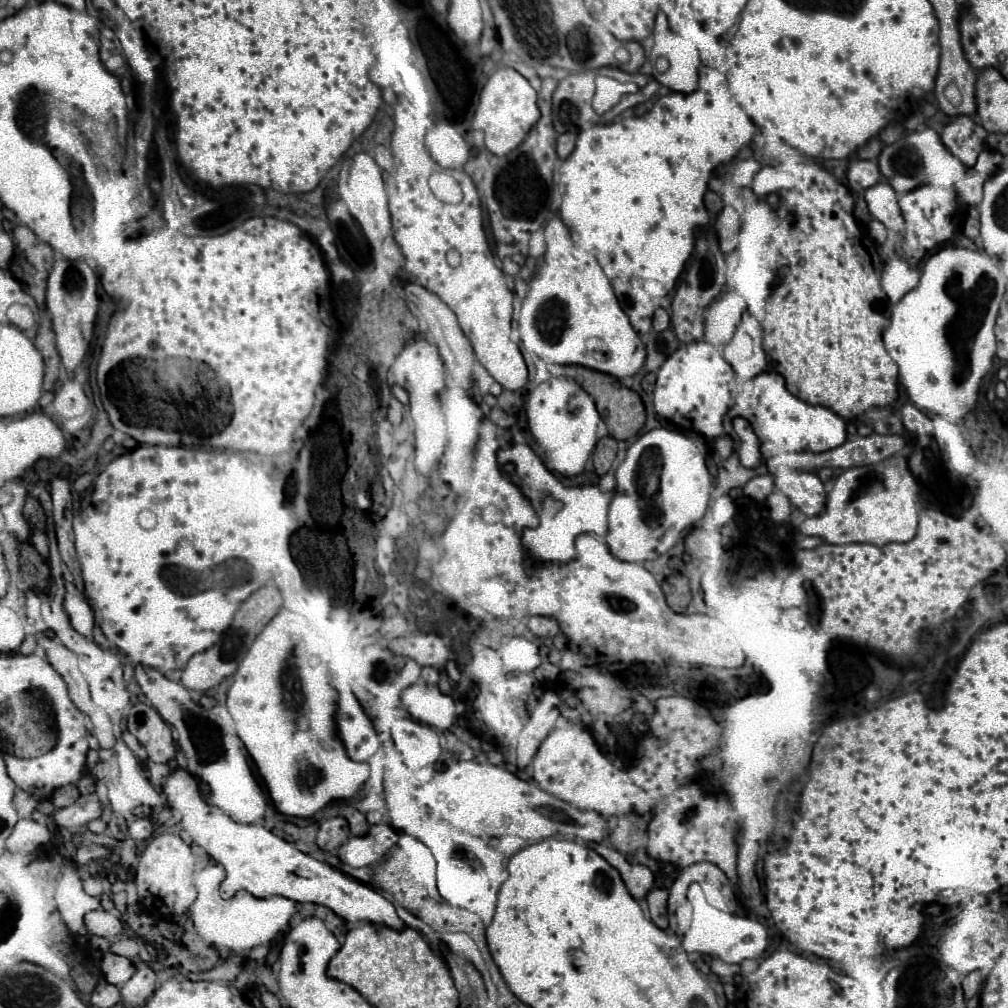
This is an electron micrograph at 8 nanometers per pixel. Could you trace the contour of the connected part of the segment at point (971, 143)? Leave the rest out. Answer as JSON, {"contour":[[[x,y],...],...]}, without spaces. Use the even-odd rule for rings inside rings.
{"contour":[[[965,115],[957,117],[941,133],[943,144],[965,165],[973,165],[973,161],[977,161],[977,153],[985,147],[985,137],[985,129]]]}

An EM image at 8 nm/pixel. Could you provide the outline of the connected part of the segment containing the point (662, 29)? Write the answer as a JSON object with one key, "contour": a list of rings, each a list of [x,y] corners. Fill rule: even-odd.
{"contour":[[[657,13],[653,37],[655,45],[651,49],[651,61],[657,57],[669,61],[669,69],[665,73],[655,73],[655,79],[675,93],[693,93],[693,89],[697,89],[697,73],[701,65],[695,45],[671,31],[665,13]]]}

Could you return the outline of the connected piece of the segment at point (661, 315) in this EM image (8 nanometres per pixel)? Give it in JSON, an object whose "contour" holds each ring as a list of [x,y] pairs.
{"contour":[[[657,309],[653,315],[653,329],[655,331],[665,331],[669,327],[669,313],[665,309]]]}

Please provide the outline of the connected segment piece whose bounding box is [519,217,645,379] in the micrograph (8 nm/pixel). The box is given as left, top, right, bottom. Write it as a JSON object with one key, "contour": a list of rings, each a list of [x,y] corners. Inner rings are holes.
{"contour":[[[553,217],[545,225],[545,241],[547,253],[539,271],[533,275],[529,293],[523,299],[519,313],[519,335],[521,347],[525,353],[535,353],[545,363],[551,365],[585,365],[595,371],[609,373],[617,379],[635,375],[645,363],[645,345],[641,335],[629,323],[629,317],[623,313],[613,287],[599,267],[595,257],[575,257],[575,243],[571,241],[571,231],[559,217]]]}

